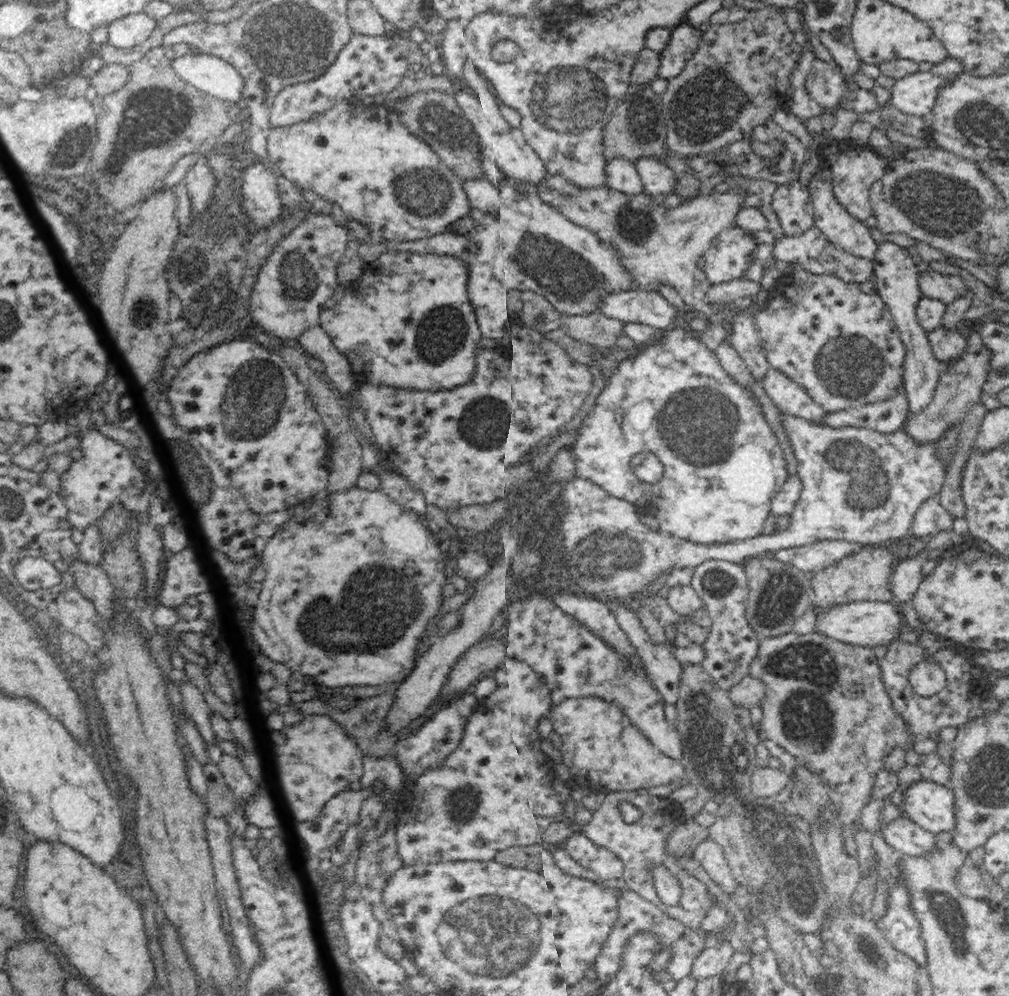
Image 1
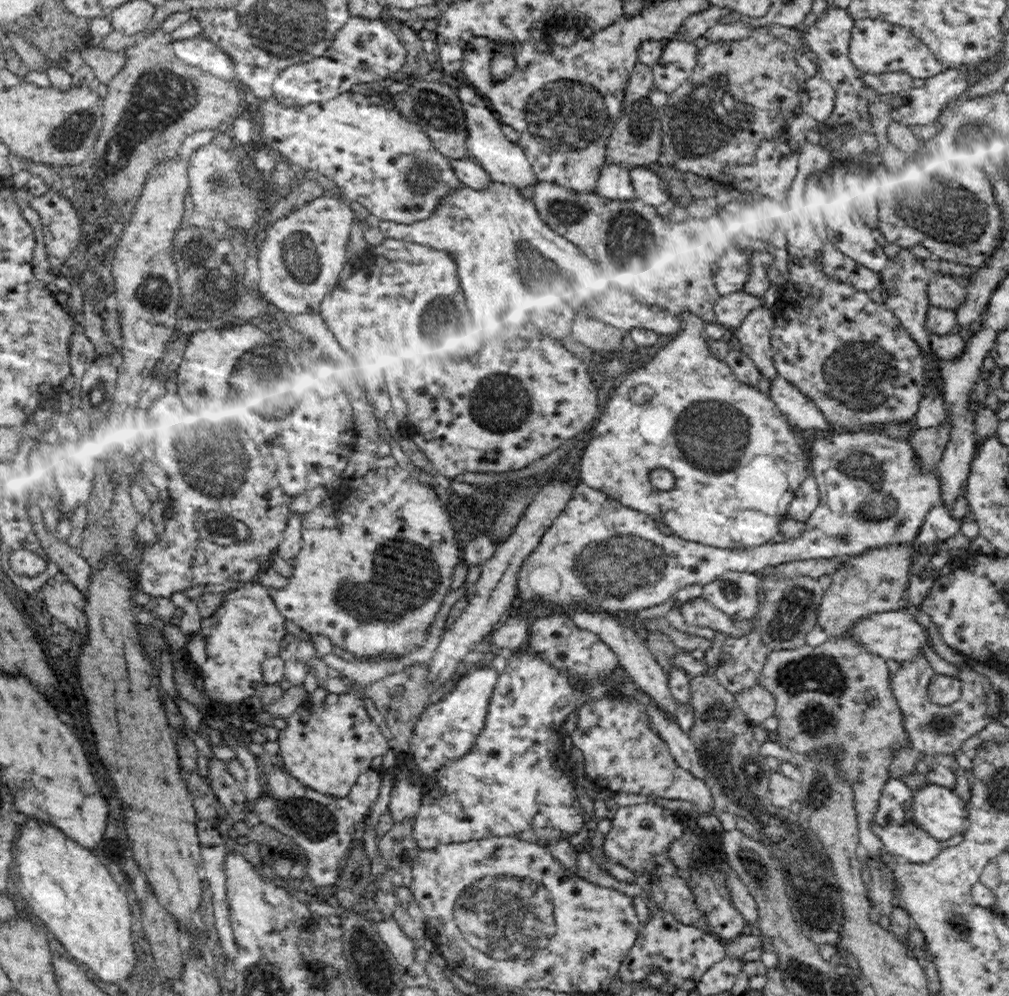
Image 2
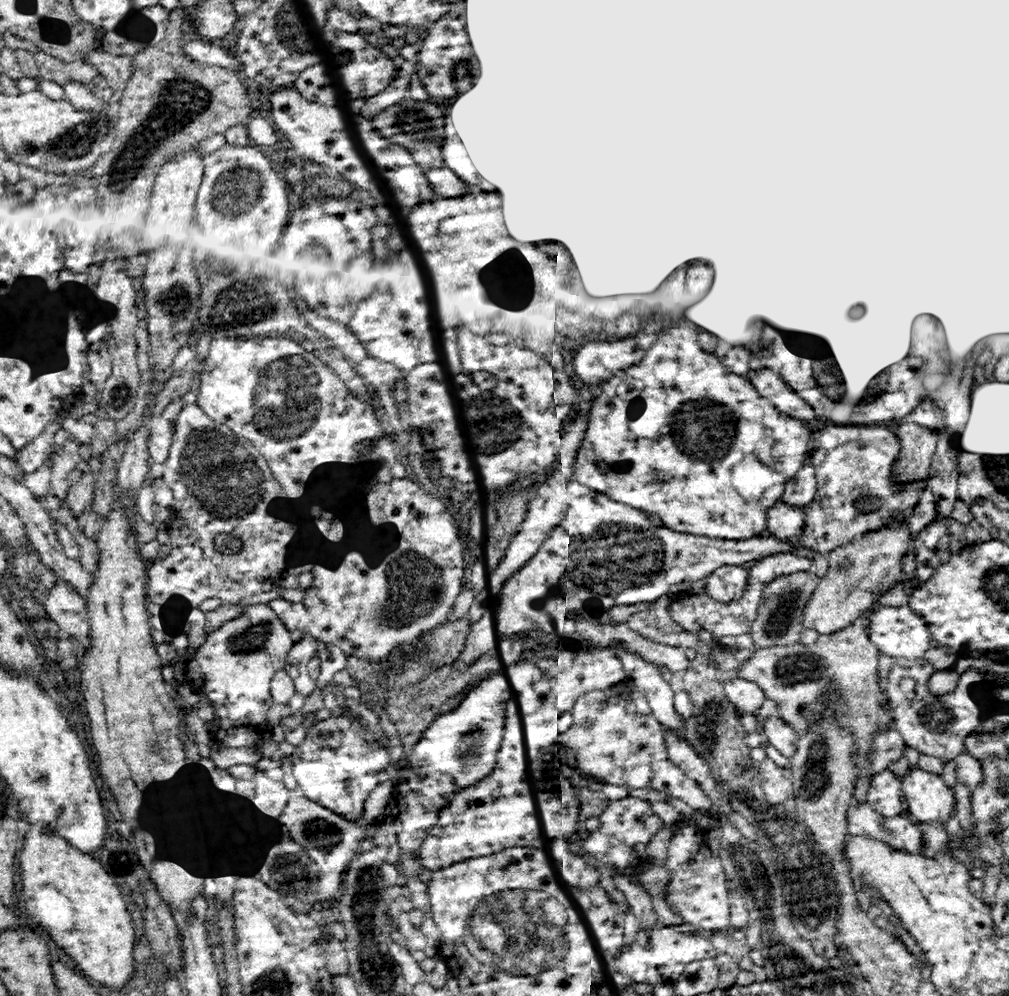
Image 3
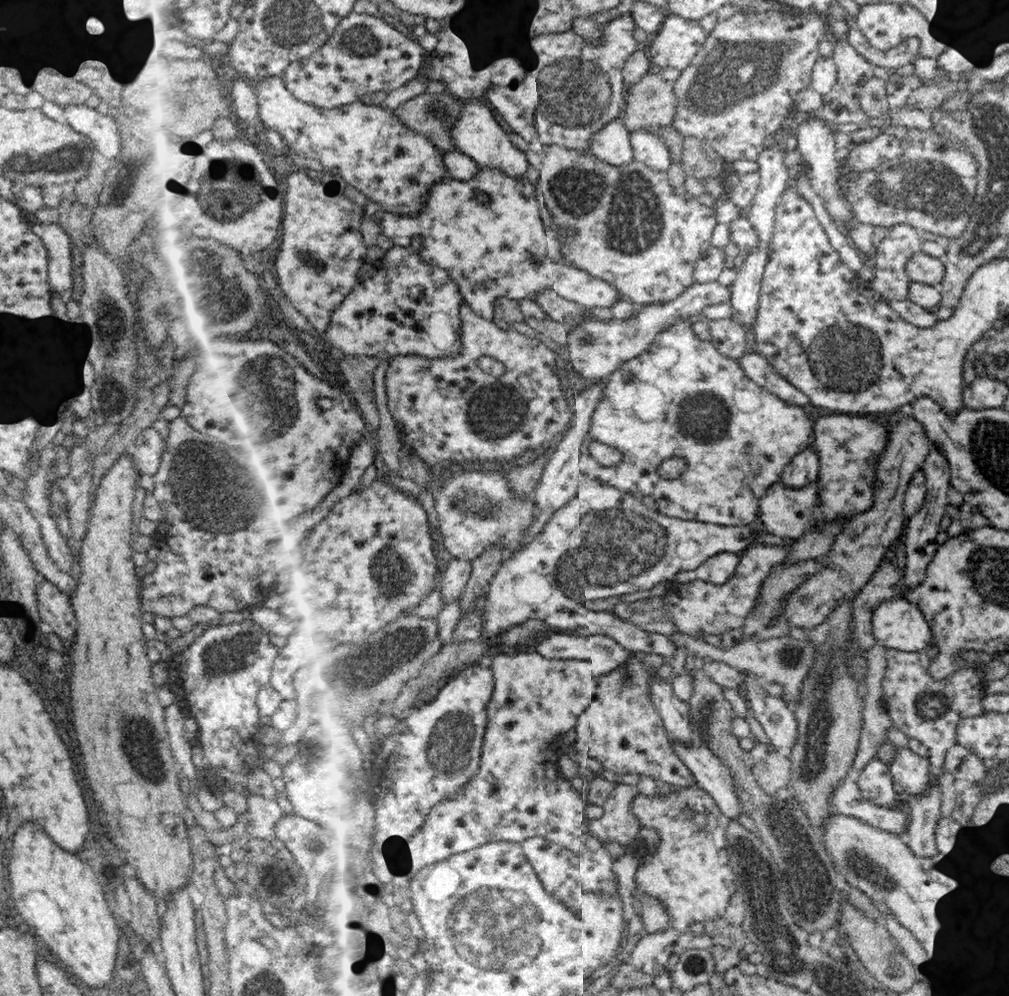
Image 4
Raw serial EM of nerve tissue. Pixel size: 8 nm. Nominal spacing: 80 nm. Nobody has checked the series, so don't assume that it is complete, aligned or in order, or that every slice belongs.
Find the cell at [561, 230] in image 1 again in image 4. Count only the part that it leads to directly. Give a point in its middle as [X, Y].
[497, 249]

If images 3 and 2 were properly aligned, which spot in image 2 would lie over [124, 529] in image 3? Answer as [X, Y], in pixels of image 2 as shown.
[118, 513]

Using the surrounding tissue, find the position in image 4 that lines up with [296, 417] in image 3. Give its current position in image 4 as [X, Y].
[275, 412]

